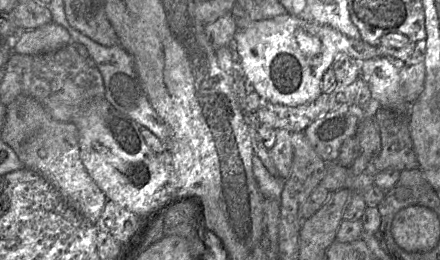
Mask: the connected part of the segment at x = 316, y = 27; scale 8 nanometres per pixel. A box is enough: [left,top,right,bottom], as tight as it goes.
[234,17,384,106]

